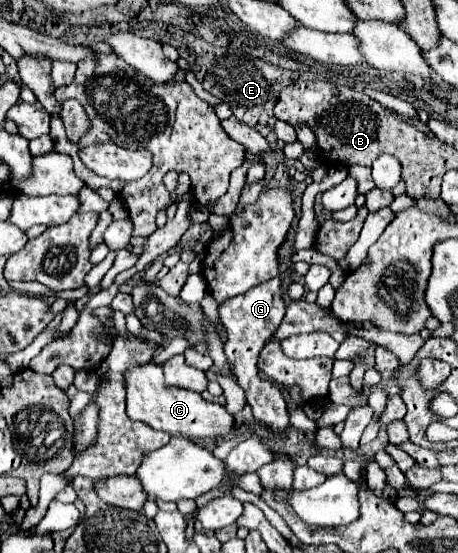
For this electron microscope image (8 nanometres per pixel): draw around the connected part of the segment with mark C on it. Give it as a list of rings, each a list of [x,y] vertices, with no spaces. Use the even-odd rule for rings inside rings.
[[[152,362],[126,372],[126,412],[132,420],[146,422],[154,430],[162,430],[172,436],[180,434],[184,438],[192,438],[192,436],[222,438],[236,430],[234,416],[228,414],[224,406],[206,402],[194,390],[166,386],[162,366],[156,366]]]

